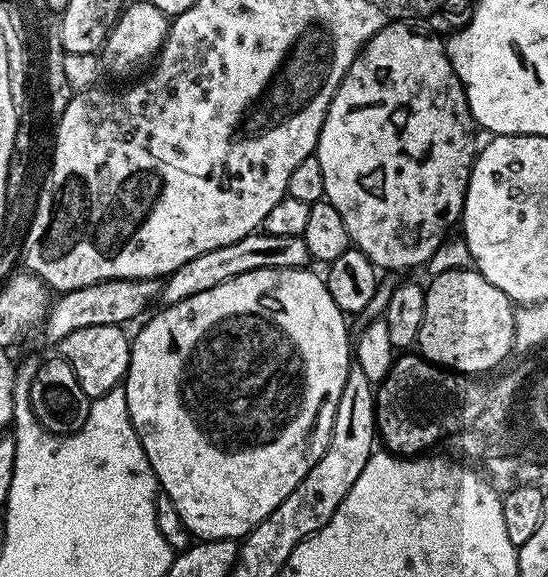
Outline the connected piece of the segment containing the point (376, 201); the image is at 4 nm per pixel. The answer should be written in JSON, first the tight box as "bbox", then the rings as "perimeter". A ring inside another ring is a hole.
{"bbox":[316,22,476,272],"perimeter":[[[395,22],[378,28],[370,41],[365,41],[364,47],[352,66],[344,74],[332,102],[328,106],[328,114],[322,123],[316,155],[320,162],[320,170],[324,170],[325,199],[330,201],[344,218],[344,226],[348,226],[351,245],[359,248],[375,268],[385,270],[391,268],[396,272],[400,268],[414,268],[417,264],[425,265],[432,258],[434,251],[447,239],[450,227],[459,223],[462,207],[466,201],[466,187],[470,181],[470,169],[474,166],[476,149],[474,146],[474,115],[466,101],[462,83],[458,75],[452,70],[452,62],[446,53],[445,43],[437,35],[429,36],[426,32],[417,32],[409,28],[409,23]]]}

